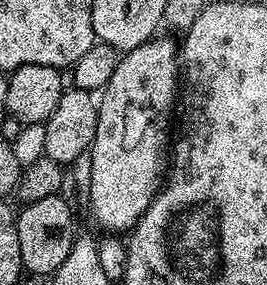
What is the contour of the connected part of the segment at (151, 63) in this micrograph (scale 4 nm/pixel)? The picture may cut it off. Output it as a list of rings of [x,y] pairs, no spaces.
[[[153,37],[138,48],[125,52],[125,54],[119,58],[115,72],[112,73],[111,80],[108,81],[106,87],[100,91],[100,98],[97,100],[98,120],[96,121],[96,137],[89,150],[89,157],[92,159],[92,179],[88,202],[90,202],[91,209],[94,210],[95,217],[98,218],[99,225],[106,230],[106,233],[122,233],[118,231],[126,233],[137,227],[140,220],[142,220],[142,215],[149,209],[152,205],[152,201],[158,196],[159,191],[161,191],[164,186],[164,176],[168,171],[168,144],[171,142],[170,114],[172,114],[173,111],[175,114],[176,96],[180,91],[180,47],[177,42],[173,43],[170,39],[160,38],[161,37]]]

